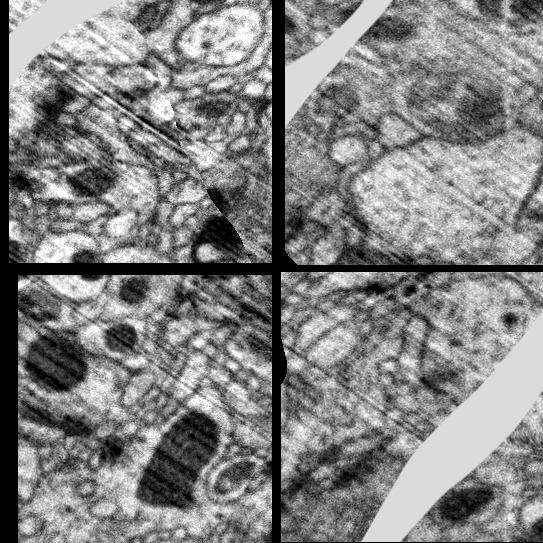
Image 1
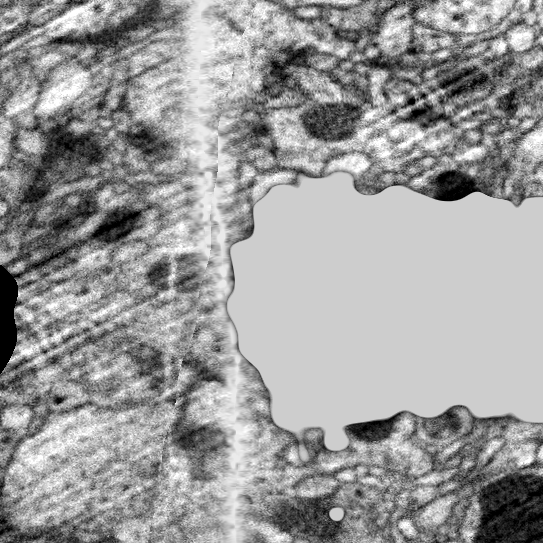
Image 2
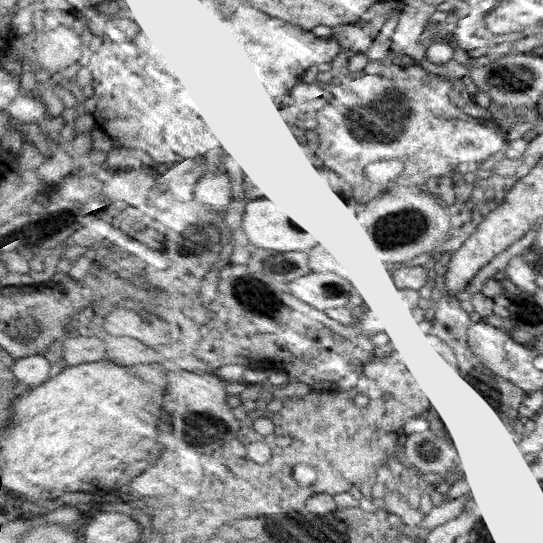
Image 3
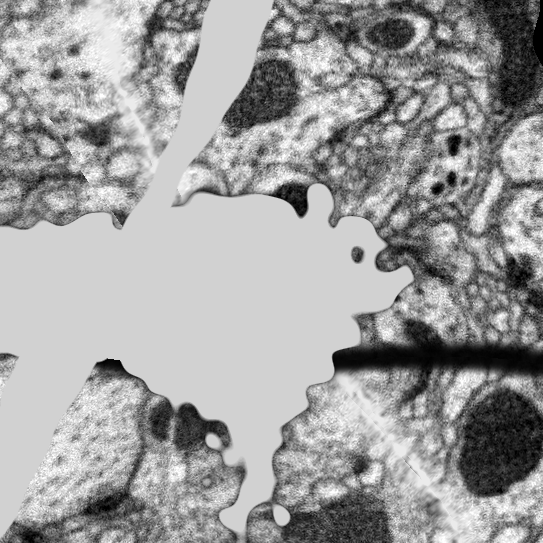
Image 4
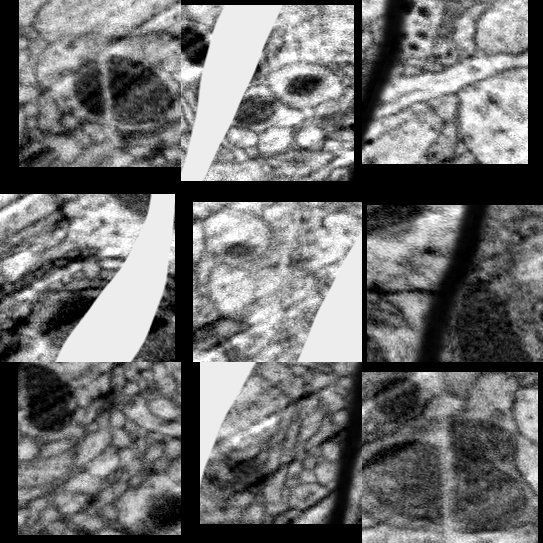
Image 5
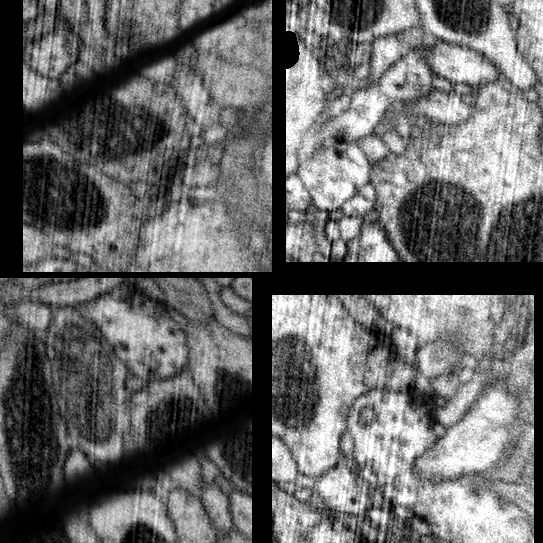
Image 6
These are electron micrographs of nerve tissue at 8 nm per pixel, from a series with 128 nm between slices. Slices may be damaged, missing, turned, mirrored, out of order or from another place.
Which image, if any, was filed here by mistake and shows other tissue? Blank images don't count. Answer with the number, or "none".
6

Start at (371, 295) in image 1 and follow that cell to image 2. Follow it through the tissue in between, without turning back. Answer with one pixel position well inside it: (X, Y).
(21, 102)

